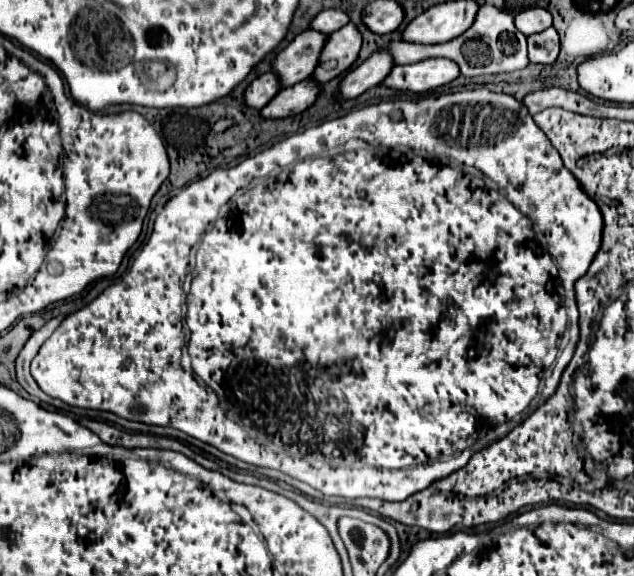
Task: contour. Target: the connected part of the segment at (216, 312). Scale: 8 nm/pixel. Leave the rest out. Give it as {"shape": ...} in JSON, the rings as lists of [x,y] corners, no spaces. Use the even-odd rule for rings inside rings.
{"shape":[[[477,88],[477,90],[465,90],[465,92],[453,92],[453,94],[441,94],[437,98],[421,98],[417,102],[409,102],[409,100],[389,100],[389,102],[379,102],[375,106],[367,106],[363,110],[355,110],[355,112],[349,112],[347,116],[343,118],[337,118],[337,120],[331,120],[331,122],[325,122],[317,128],[309,128],[301,134],[295,134],[279,144],[275,144],[273,148],[253,156],[253,158],[247,158],[245,162],[241,162],[239,166],[235,166],[229,169],[217,168],[213,171],[213,174],[203,178],[203,180],[193,181],[187,185],[187,188],[183,192],[179,192],[177,196],[173,196],[165,206],[163,210],[159,212],[157,220],[155,220],[155,228],[153,228],[153,234],[149,238],[149,242],[145,244],[137,253],[134,260],[132,261],[131,267],[125,273],[125,275],[120,279],[120,282],[105,288],[91,304],[87,304],[85,308],[69,314],[65,318],[65,322],[57,328],[55,334],[51,334],[51,338],[41,346],[39,354],[33,358],[31,362],[31,374],[35,378],[35,382],[39,384],[39,388],[53,396],[53,398],[59,398],[63,400],[65,404],[69,406],[79,406],[79,408],[93,408],[93,410],[107,410],[107,412],[113,412],[121,418],[127,418],[127,420],[135,420],[135,422],[145,422],[145,424],[153,424],[153,426],[171,426],[171,428],[177,428],[205,444],[211,444],[215,446],[217,450],[225,452],[225,454],[231,454],[235,458],[239,458],[241,462],[247,462],[247,464],[253,464],[253,466],[263,466],[263,468],[273,468],[273,470],[279,470],[283,474],[289,474],[291,478],[297,478],[301,482],[307,482],[309,486],[313,486],[315,490],[327,494],[327,496],[343,496],[343,498],[361,498],[361,496],[371,496],[371,498],[383,498],[383,500],[389,500],[389,502],[399,502],[399,500],[405,500],[407,496],[423,490],[427,484],[431,484],[435,478],[441,478],[441,476],[447,476],[454,471],[463,468],[467,464],[467,460],[479,452],[483,446],[503,438],[505,434],[509,434],[511,428],[515,428],[517,424],[523,422],[523,418],[533,410],[533,404],[539,406],[543,404],[557,388],[557,382],[559,382],[559,376],[561,372],[564,371],[568,363],[570,362],[577,342],[580,338],[579,331],[579,312],[575,299],[574,284],[575,280],[579,276],[583,276],[591,264],[591,260],[595,258],[595,252],[599,250],[599,240],[601,240],[601,230],[603,230],[603,218],[601,218],[601,212],[599,208],[595,206],[593,200],[587,198],[587,194],[579,188],[579,182],[575,180],[575,176],[563,166],[561,162],[561,156],[559,152],[551,146],[549,138],[545,136],[545,132],[541,132],[537,128],[537,124],[533,122],[533,118],[529,116],[527,108],[523,106],[523,102],[515,100],[513,96],[509,94],[495,94],[487,88]],[[349,140],[363,140],[365,146],[359,148],[359,150],[351,150],[351,152],[345,152],[345,154],[335,154],[333,150]],[[251,182],[257,182],[255,188],[251,186]],[[199,244],[199,250],[197,250],[197,266],[193,270],[193,282],[191,282],[191,290],[189,294],[185,294],[183,290],[183,283],[185,282],[185,277],[189,271],[189,254],[191,254],[191,248]],[[187,304],[187,328],[191,330],[191,344],[189,344],[189,354],[191,354],[191,362],[193,362],[193,372],[185,372],[181,368],[181,350],[185,346],[185,330],[183,330],[183,306]],[[199,380],[203,380],[205,384],[209,384],[217,394],[219,394],[219,400],[211,400],[211,390],[207,390]],[[215,402],[225,410],[229,410],[229,416],[231,412],[237,412],[237,404],[239,404],[239,422],[233,422],[227,418],[227,412],[215,412]]]}

